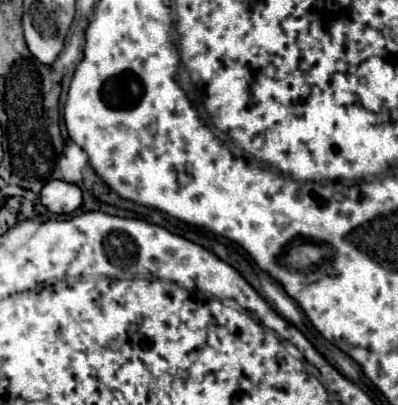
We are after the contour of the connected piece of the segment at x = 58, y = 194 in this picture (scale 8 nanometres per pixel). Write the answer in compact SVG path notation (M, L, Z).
M49 181L41 189L41 203L51 213L73 213L83 201L83 193L77 185L67 181Z

